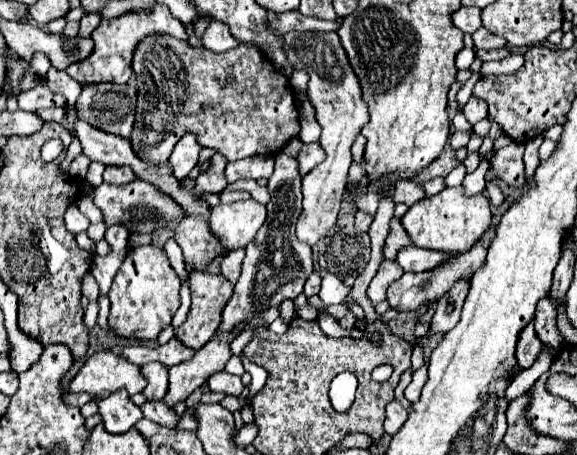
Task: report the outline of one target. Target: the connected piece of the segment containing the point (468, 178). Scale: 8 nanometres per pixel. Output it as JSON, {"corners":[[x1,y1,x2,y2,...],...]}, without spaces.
{"corners":[[481,160,479,167,474,172,465,176,462,186,466,196,475,196,486,190,485,174,489,167,490,164,487,160]]}

